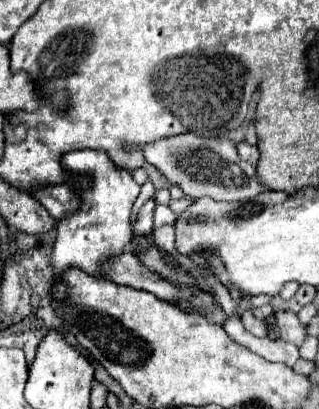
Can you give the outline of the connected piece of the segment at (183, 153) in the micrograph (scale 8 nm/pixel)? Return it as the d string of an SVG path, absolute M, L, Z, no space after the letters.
M183 133L165 137L155 143L145 145L129 145L125 143L127 151L143 151L147 163L155 165L173 185L179 185L185 195L189 197L211 197L217 201L245 201L259 193L269 191L265 185L257 181L257 167L243 161L237 153L237 143L227 137L197 137L195 133Z

